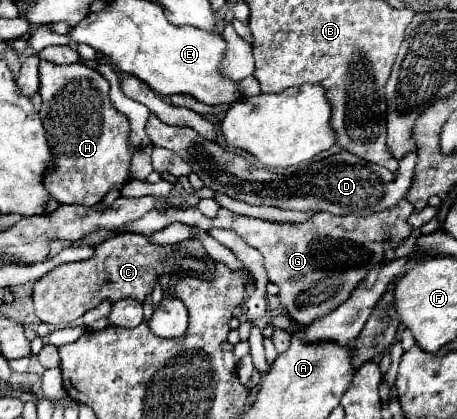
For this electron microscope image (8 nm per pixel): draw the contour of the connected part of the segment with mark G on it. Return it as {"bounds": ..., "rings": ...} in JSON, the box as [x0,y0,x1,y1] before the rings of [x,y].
{"bounds":[123,199,413,325],"rings":[[[401,199],[393,209],[365,219],[353,217],[353,215],[337,217],[329,213],[315,213],[303,223],[277,223],[277,221],[237,215],[229,209],[219,209],[217,217],[209,221],[193,205],[185,209],[163,209],[163,211],[153,209],[145,217],[137,219],[135,223],[123,225],[123,229],[127,231],[129,227],[129,233],[149,235],[153,231],[159,231],[179,221],[185,225],[197,225],[205,231],[209,231],[211,227],[235,231],[243,241],[247,241],[251,247],[261,251],[269,281],[279,287],[279,293],[277,293],[279,303],[287,309],[287,313],[293,319],[297,319],[297,323],[307,325],[315,317],[323,317],[325,313],[341,305],[341,301],[345,301],[355,289],[355,285],[367,275],[367,267],[385,257],[383,239],[387,239],[393,233],[393,225],[395,225],[395,245],[401,239],[409,237],[411,233],[411,227],[407,225],[409,213],[413,213],[413,207],[409,207],[407,201]]]}

